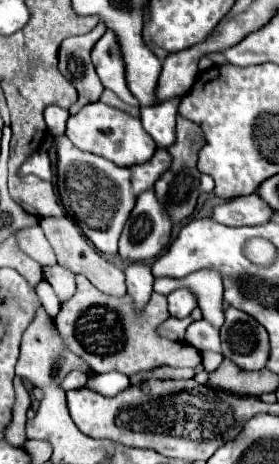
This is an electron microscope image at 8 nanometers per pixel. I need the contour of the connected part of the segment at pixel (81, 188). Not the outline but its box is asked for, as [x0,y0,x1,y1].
[54,137,170,253]

